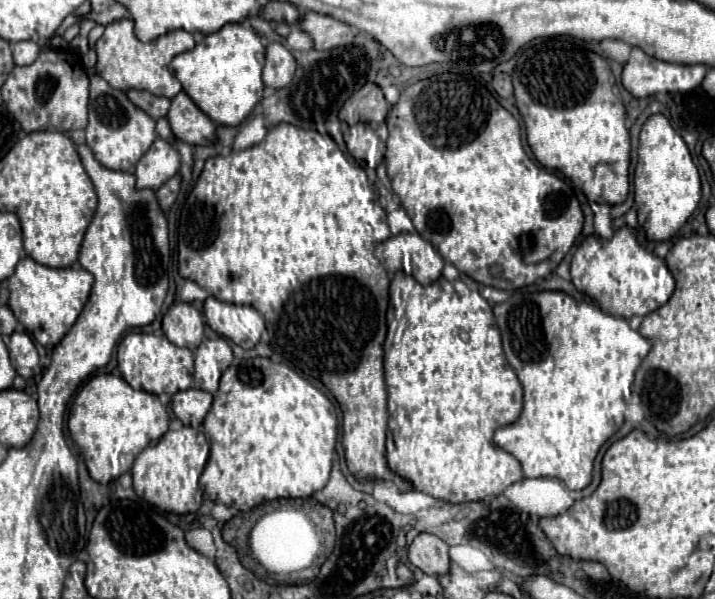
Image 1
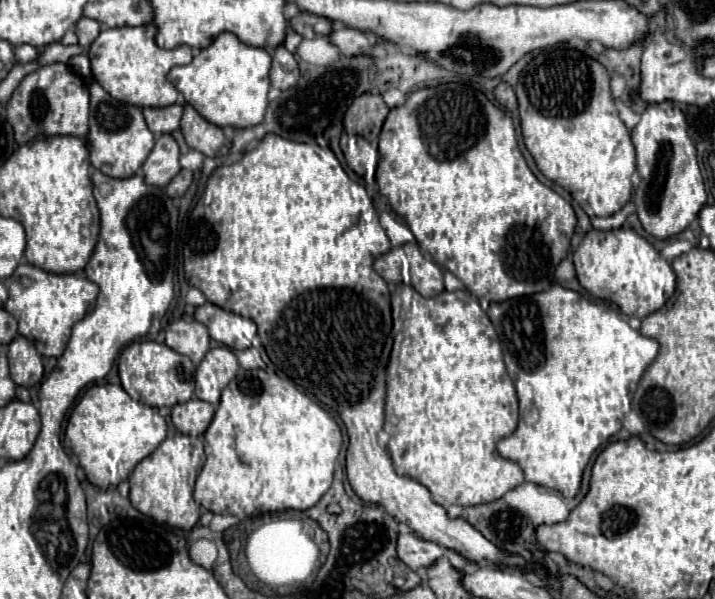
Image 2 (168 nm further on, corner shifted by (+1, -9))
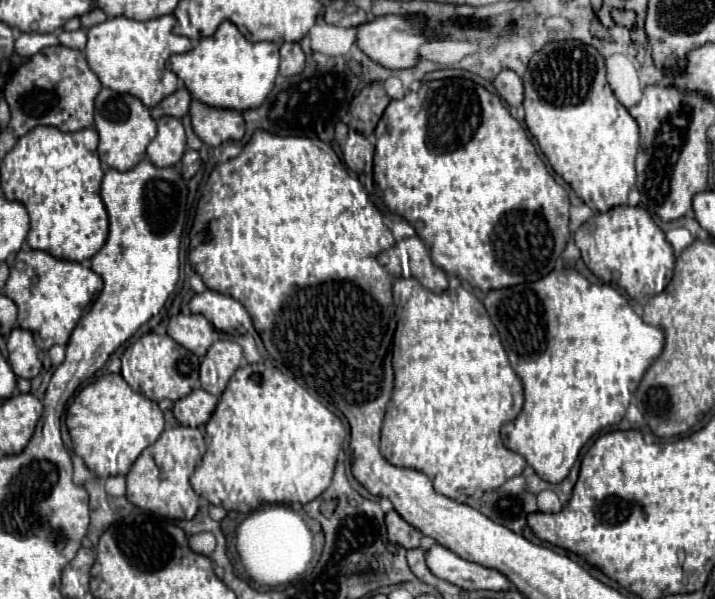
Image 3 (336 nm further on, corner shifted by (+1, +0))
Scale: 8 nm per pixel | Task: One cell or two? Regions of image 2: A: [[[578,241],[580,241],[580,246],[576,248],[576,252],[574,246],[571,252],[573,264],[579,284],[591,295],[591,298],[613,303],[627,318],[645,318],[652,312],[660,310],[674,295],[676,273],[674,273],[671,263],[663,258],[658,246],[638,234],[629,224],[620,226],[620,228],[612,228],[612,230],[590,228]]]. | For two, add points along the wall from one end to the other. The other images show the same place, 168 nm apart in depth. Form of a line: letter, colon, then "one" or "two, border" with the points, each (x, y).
A: one

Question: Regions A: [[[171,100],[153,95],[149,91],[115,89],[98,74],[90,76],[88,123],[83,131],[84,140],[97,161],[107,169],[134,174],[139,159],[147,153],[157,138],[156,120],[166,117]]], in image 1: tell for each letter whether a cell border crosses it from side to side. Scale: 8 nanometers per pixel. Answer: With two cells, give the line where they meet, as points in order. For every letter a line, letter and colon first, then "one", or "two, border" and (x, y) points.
A: two, border (125, 92), (132, 102), (156, 119)

